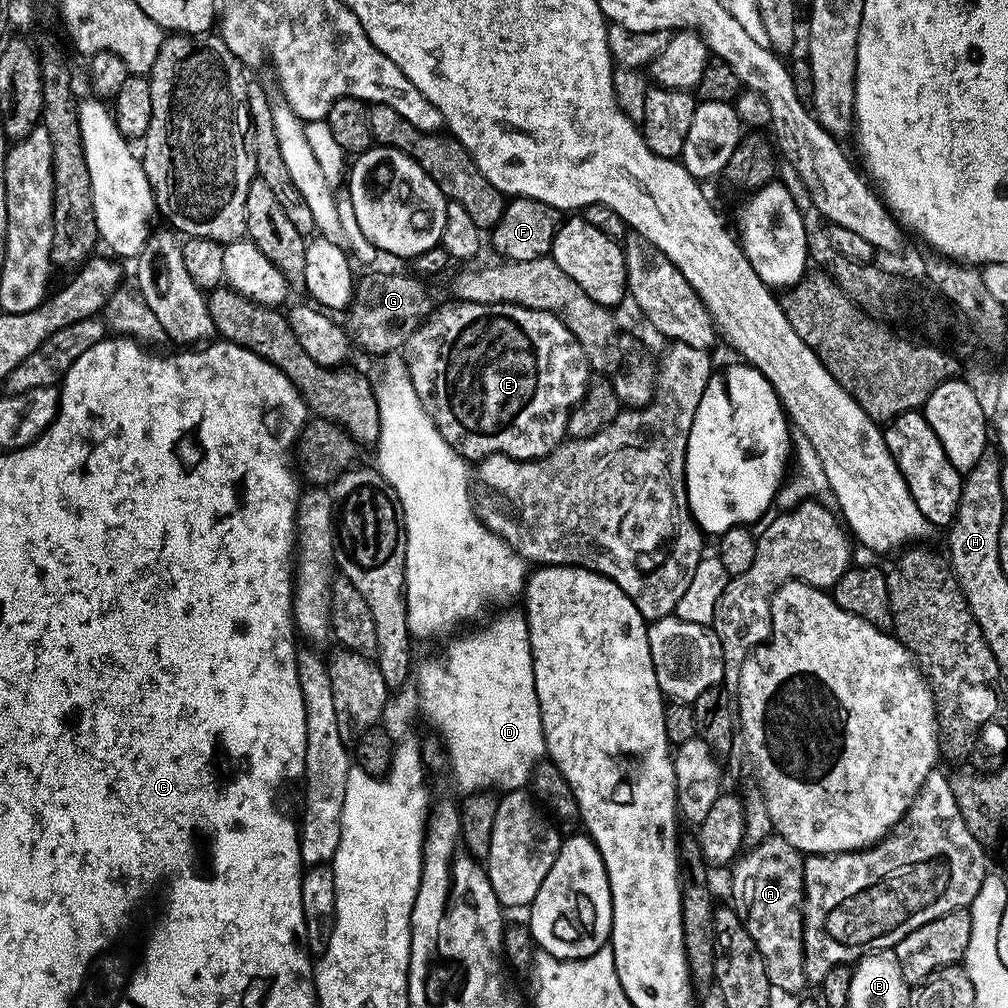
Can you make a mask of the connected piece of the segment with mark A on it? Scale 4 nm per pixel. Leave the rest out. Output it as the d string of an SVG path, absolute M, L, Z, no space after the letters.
M771 834L736 857L730 877L730 906L762 954L766 978L777 993L802 991L809 983L804 969L804 856L786 838Z

